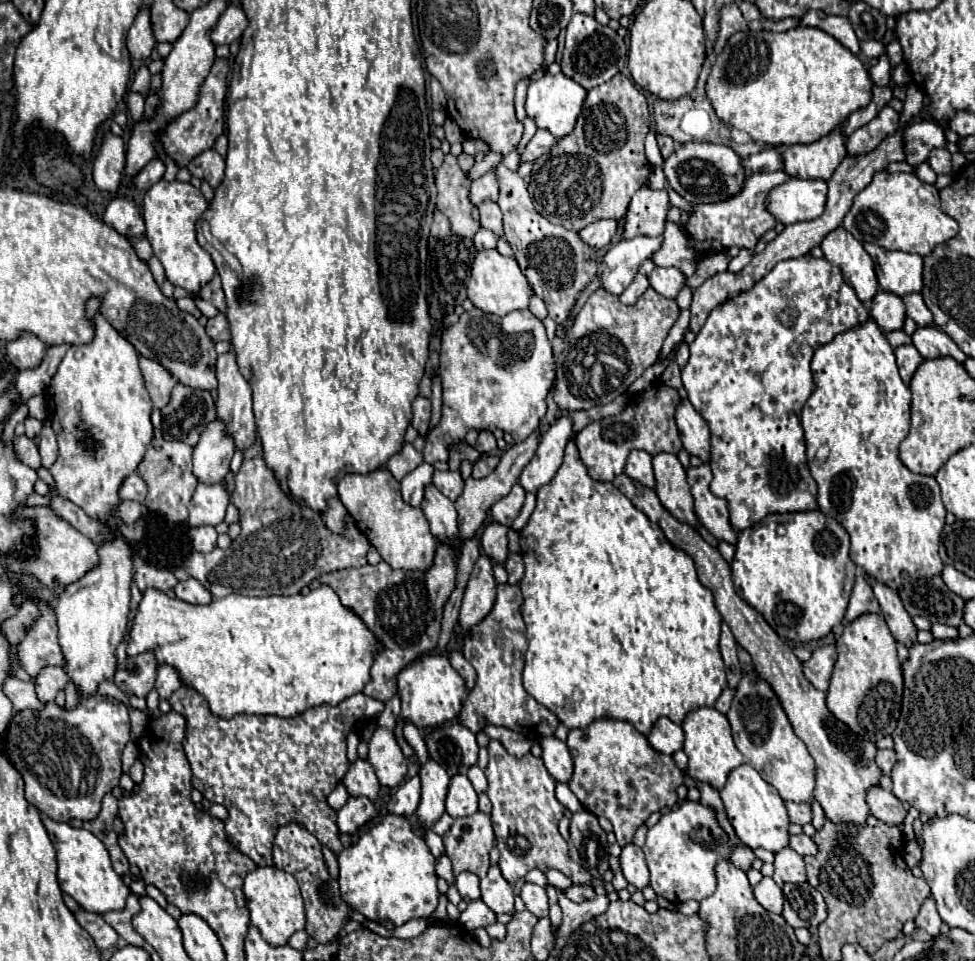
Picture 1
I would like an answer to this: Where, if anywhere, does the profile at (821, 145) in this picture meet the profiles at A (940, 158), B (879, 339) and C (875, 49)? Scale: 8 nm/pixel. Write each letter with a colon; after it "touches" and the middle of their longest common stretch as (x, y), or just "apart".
A: apart
B: apart
C: apart

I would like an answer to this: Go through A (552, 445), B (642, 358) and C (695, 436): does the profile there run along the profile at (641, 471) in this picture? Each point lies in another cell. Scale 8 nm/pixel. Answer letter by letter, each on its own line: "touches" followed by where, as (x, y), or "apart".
A: apart
B: apart
C: apart

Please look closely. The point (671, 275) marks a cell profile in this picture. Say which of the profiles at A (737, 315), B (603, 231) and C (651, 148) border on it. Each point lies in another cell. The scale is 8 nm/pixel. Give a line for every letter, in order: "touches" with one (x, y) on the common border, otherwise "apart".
A: apart
B: apart
C: apart

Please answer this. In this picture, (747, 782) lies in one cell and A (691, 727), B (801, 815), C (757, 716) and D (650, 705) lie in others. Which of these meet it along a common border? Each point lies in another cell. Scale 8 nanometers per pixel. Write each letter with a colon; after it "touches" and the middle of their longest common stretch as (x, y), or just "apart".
A: touches (729, 773)
B: touches (787, 812)
C: touches (766, 781)
D: apart

